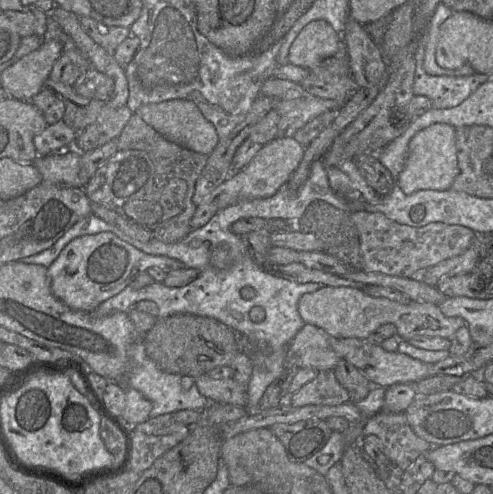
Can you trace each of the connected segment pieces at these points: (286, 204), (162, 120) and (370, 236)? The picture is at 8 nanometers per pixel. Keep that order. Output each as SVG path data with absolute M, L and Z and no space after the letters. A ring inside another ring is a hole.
M322 159L312 163L306 182L296 192L290 191L284 185L270 197L241 200L220 210L207 224L191 230L178 242L165 243L154 237L148 242L141 242L92 213L75 223L53 246L38 254L22 258L20 261L49 267L71 240L84 235L113 232L120 239L147 254L174 258L182 262L185 268L198 270L198 277L183 287L168 287L162 282L154 282L141 289L128 285L120 293L104 301L95 310L95 313L97 316L105 316L117 311L128 313L137 302L150 300L155 302L159 308L157 320L179 313L210 317L227 325L234 332L246 336L252 343L258 343L263 348L263 353L256 347L253 354L254 370L247 385L245 407L249 414L257 414L261 411L258 405L266 388L279 378L286 368L288 343L305 324L298 311L299 299L302 295L315 292L325 285L298 283L271 274L252 257L243 238L233 233L231 226L243 218L263 218L265 220L282 218L295 222L313 200L328 201L332 205L336 205L336 201L339 201L347 205L331 189ZM255 306L265 310L265 319L260 323L253 322L249 317L250 310Z
M173 99L149 103L142 105L136 112L167 140L195 152L208 156L219 141L214 125L203 116L197 105L190 100Z
M352 211L350 218L359 233L361 270L401 278L415 278L427 268L464 253L475 235L471 229L461 225L444 223L431 223L423 227L401 225L380 212Z

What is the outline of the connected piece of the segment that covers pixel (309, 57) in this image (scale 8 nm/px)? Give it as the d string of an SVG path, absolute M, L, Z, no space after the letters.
M314 20L303 27L292 43L288 60L290 64L310 69L332 56L347 58L341 34L328 22Z

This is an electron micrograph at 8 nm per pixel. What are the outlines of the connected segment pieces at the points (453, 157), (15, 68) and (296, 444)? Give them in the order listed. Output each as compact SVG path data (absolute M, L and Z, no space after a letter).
M435 123L419 131L411 139L405 166L397 179L397 185L406 195L420 190L450 189L459 173L455 130L449 124Z
M45 39L35 51L23 56L1 74L1 86L10 97L30 100L42 91L53 65L63 54L60 41Z
M322 419L275 424L270 429L283 444L289 460L296 463L304 463L318 454L333 432Z

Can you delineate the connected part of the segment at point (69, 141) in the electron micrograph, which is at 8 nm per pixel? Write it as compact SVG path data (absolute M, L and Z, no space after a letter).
M64 121L47 127L34 137L34 145L38 156L47 156L52 153L64 151L73 147L75 143L75 133Z

